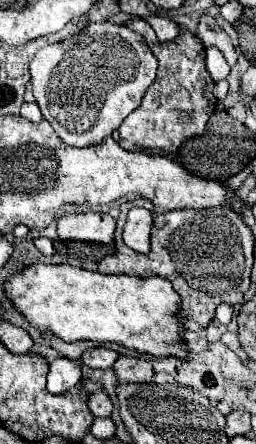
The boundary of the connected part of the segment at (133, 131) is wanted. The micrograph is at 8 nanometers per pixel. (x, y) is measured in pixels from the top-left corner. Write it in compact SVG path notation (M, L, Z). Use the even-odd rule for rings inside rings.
M143 18L131 20L127 22L127 26L139 32L145 38L145 42L149 42L151 52L159 58L159 70L155 82L147 88L141 106L133 114L129 114L119 126L119 134L123 140L129 140L143 149L159 148L166 153L177 153L181 142L205 130L205 124L217 104L211 92L213 80L205 68L205 48L197 40L197 36L185 28L173 42L159 42L153 28ZM207 80L209 80L209 96L207 96Z

